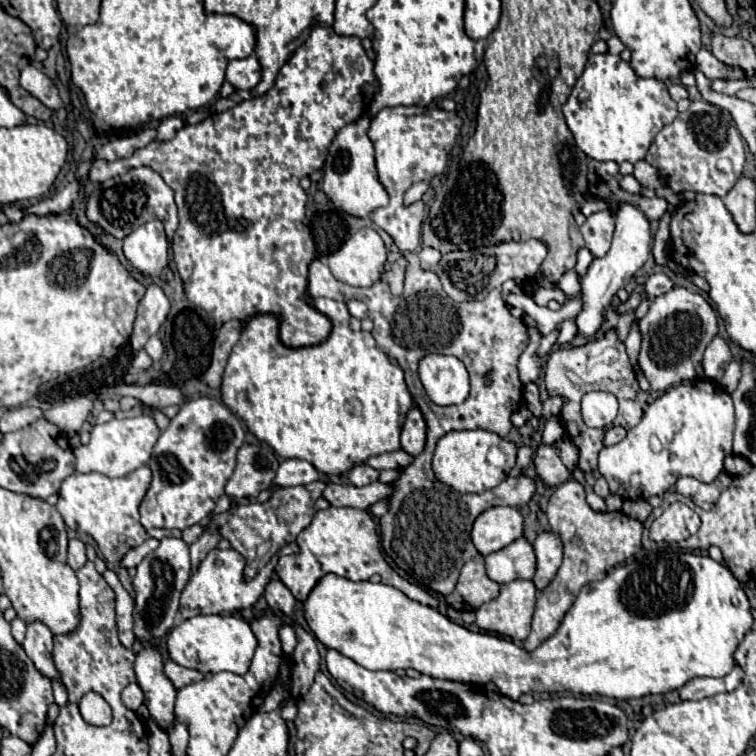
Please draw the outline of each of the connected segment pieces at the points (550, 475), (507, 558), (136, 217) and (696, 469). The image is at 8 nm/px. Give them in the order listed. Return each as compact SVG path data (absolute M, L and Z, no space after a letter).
M541 445L535 453L533 463L535 463L537 477L549 487L557 487L567 479L571 479L571 471L563 465L559 451L551 445Z
M517 539L511 545L485 557L487 577L503 585L515 579L533 579L535 575L535 551L527 539Z
M137 167L125 175L119 175L109 181L99 183L87 197L85 215L91 223L99 225L105 233L109 233L117 239L125 239L135 227L139 227L151 219L159 219L163 223L165 233L171 243L171 239L177 231L177 225L179 225L177 207L173 201L171 187L161 179L159 173L155 173L149 167Z
M699 379L671 387L653 403L647 405L643 419L637 427L627 431L627 437L615 445L603 447L599 453L599 473L605 477L609 491L621 499L649 499L663 495L675 485L679 477L695 477L703 483L711 483L723 471L723 459L731 453L731 439L735 429L735 413L731 395L717 383Z

